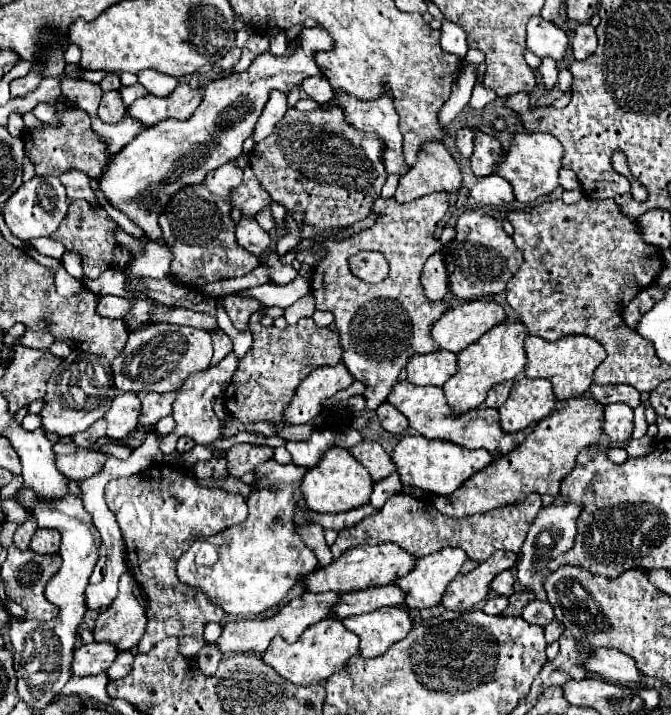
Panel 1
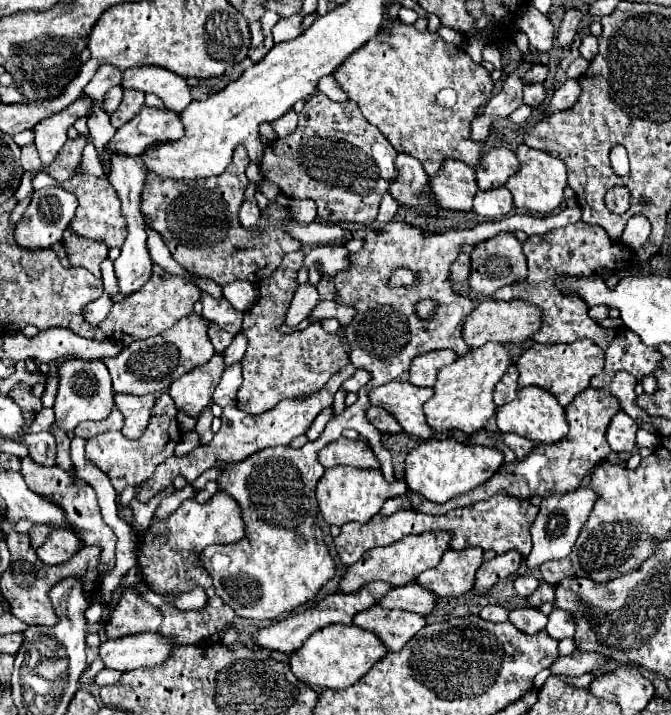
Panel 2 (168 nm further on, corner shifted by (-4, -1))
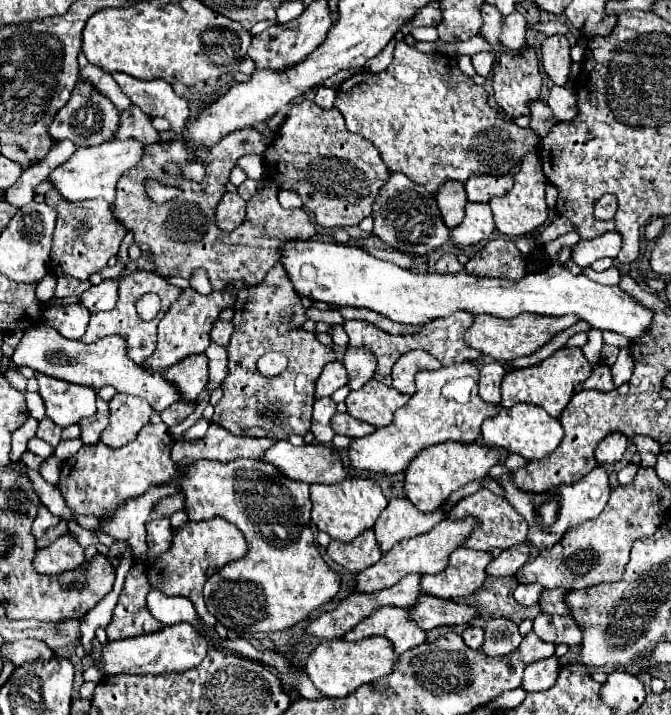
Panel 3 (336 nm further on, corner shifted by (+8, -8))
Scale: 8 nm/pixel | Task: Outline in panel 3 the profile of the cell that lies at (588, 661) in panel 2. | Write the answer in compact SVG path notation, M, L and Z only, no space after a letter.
M544 658L540 662L534 662L532 666L526 666L524 670L524 678L522 678L522 690L526 692L540 692L540 690L548 690L554 686L556 678L558 678L558 658Z

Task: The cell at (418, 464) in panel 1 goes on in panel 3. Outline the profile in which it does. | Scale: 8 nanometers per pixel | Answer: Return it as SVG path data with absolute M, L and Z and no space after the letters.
M442 442L428 446L416 454L416 458L410 462L406 474L404 474L404 492L408 500L422 512L434 512L438 510L448 496L458 490L460 486L466 486L474 480L482 480L488 476L488 470L498 464L500 452L494 446L484 444L464 444L464 442Z

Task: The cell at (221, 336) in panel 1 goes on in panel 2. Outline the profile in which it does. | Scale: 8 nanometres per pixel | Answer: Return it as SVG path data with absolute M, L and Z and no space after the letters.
M202 293L200 301L204 305L202 315L206 319L212 319L214 323L218 323L230 335L236 335L242 329L242 313L236 311L226 299L214 299L212 295Z

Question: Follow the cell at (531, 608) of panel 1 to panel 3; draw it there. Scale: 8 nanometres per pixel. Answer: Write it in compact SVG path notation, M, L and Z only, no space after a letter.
M506 618L488 620L484 632L486 634L484 634L484 642L480 648L484 650L484 654L490 654L490 658L510 654L522 642L518 626Z

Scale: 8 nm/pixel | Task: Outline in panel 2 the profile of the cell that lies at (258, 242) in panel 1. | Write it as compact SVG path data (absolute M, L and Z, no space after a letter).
M244 199L242 207L240 207L240 225L244 225L244 229L256 229L258 221L260 221L262 213L256 205L256 199Z

